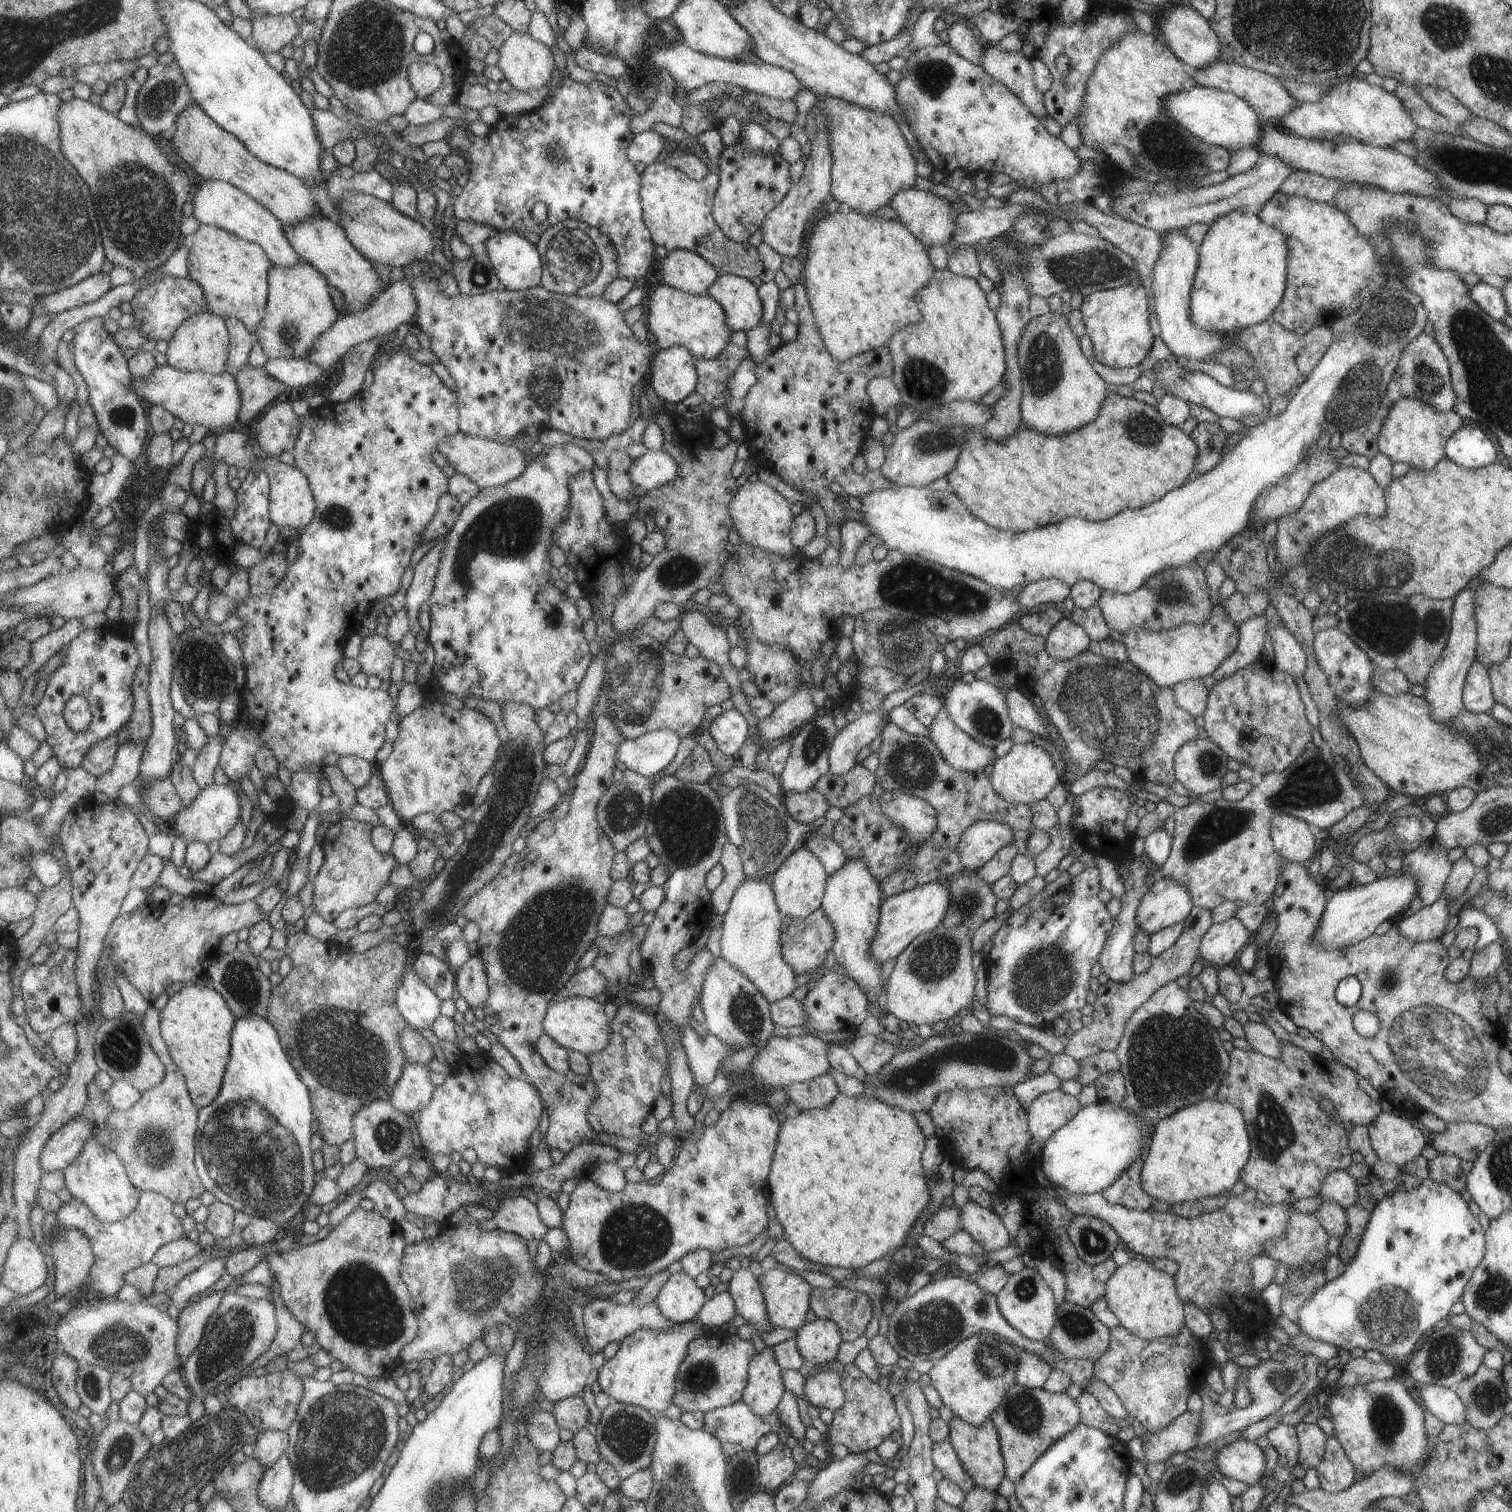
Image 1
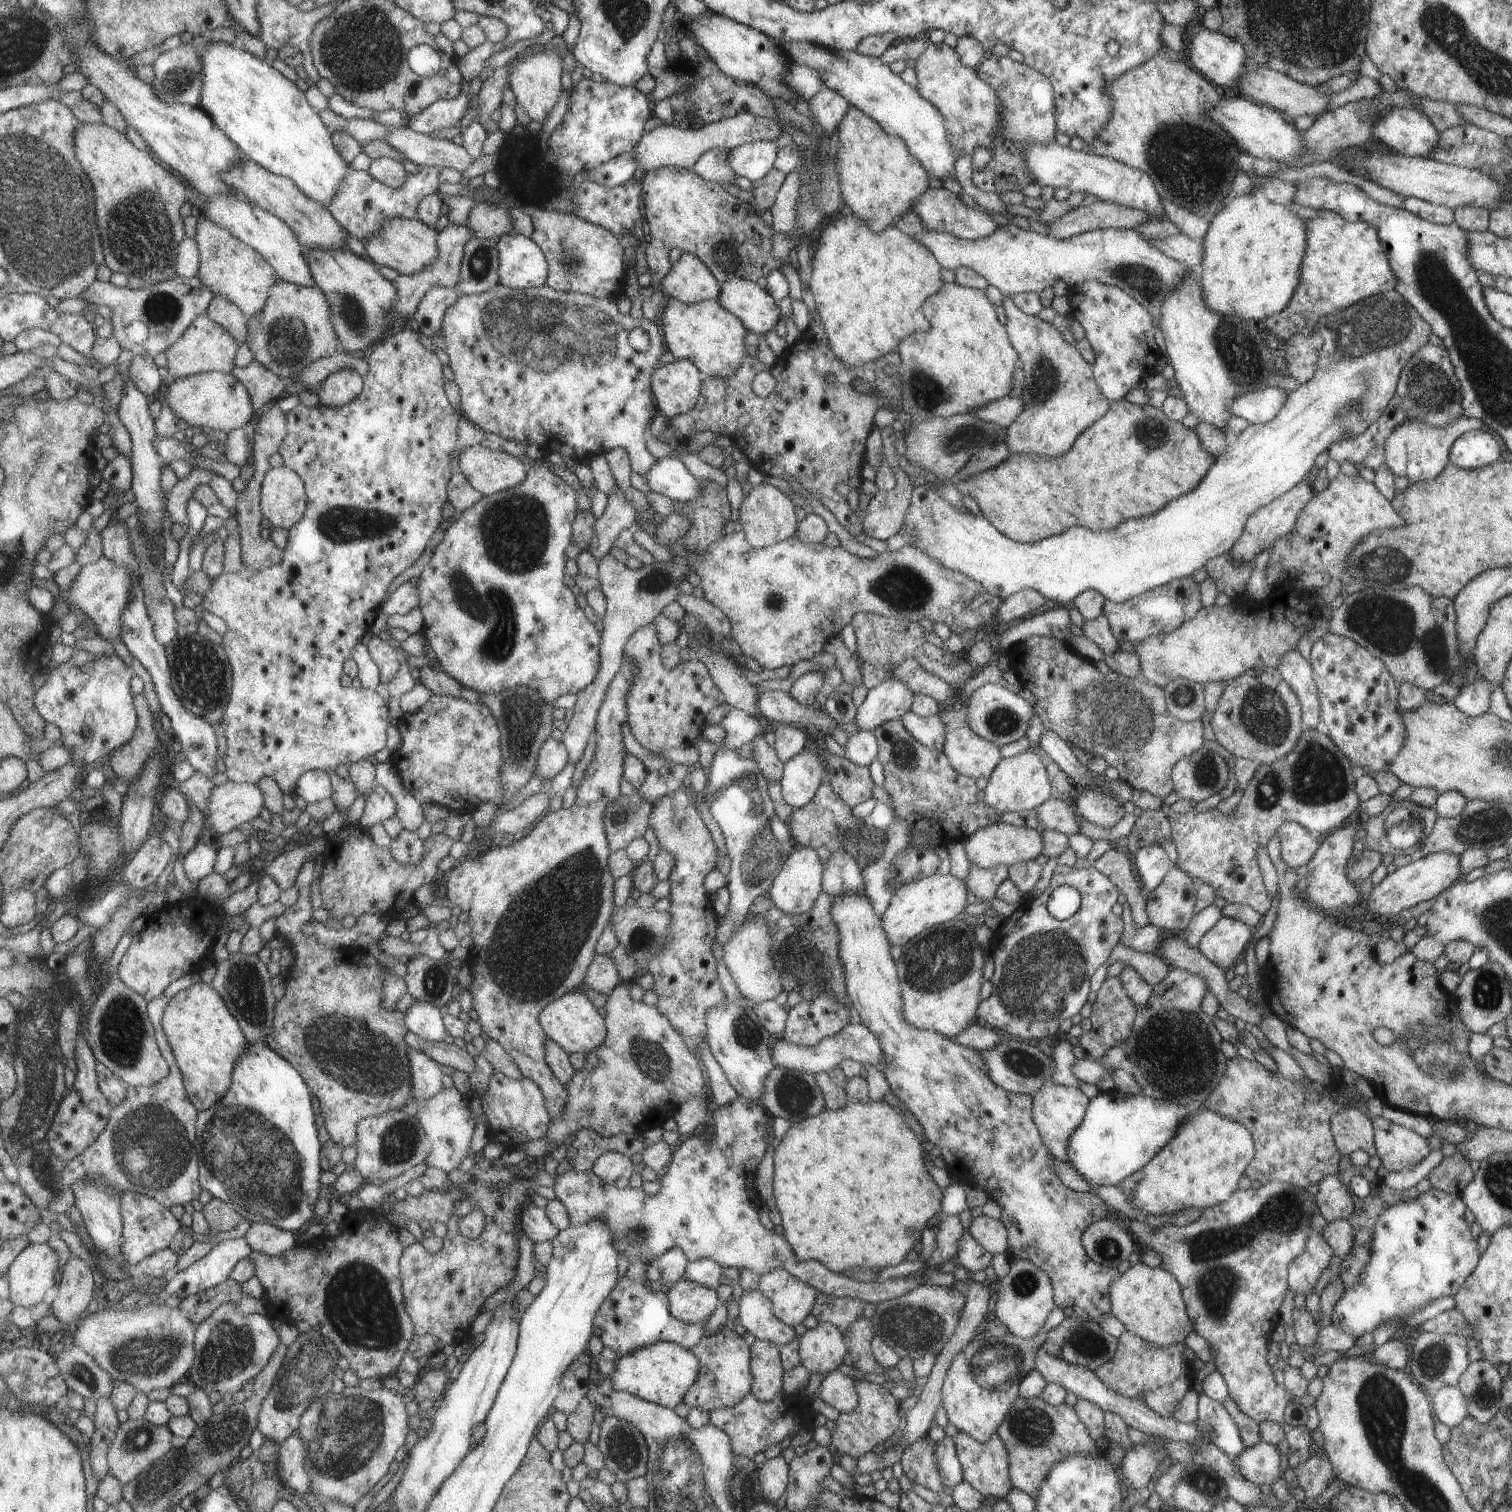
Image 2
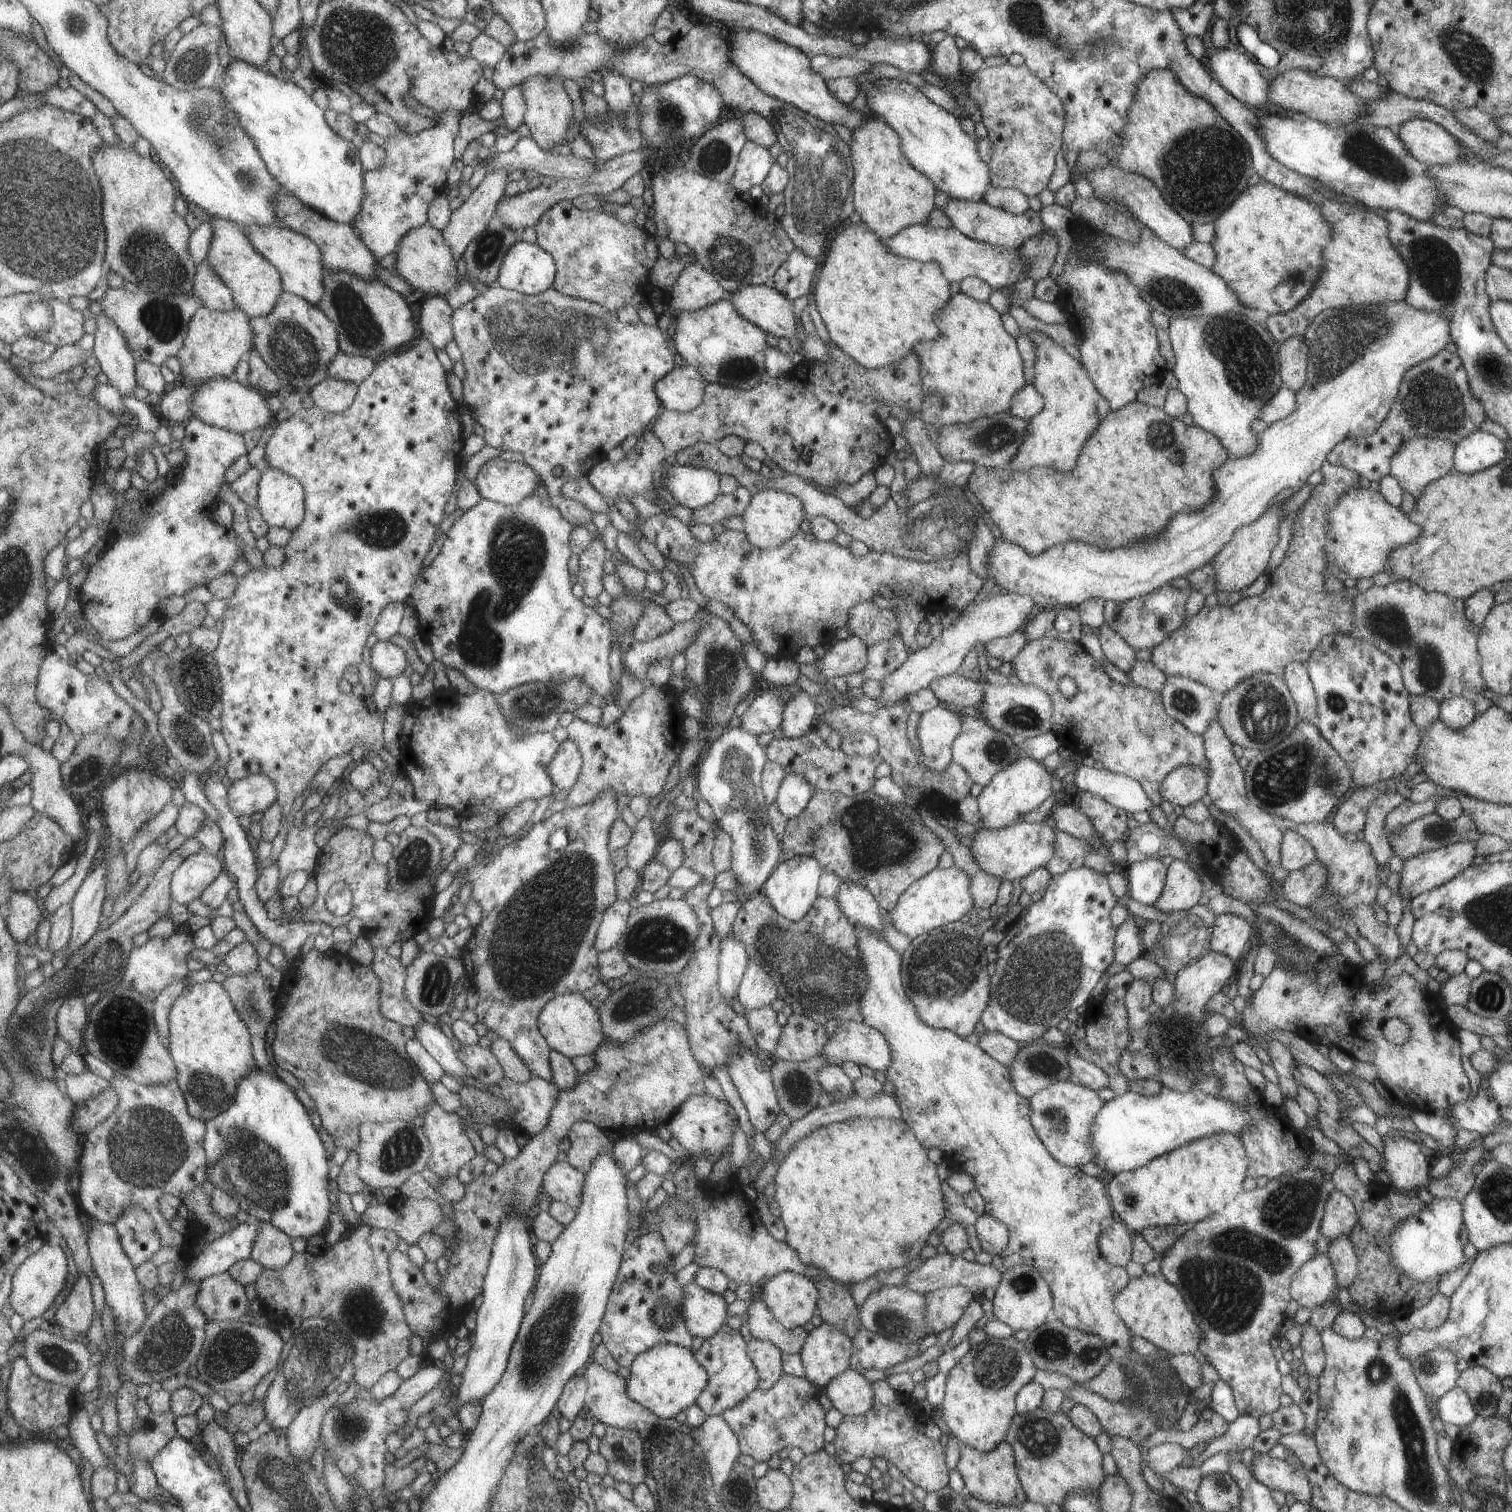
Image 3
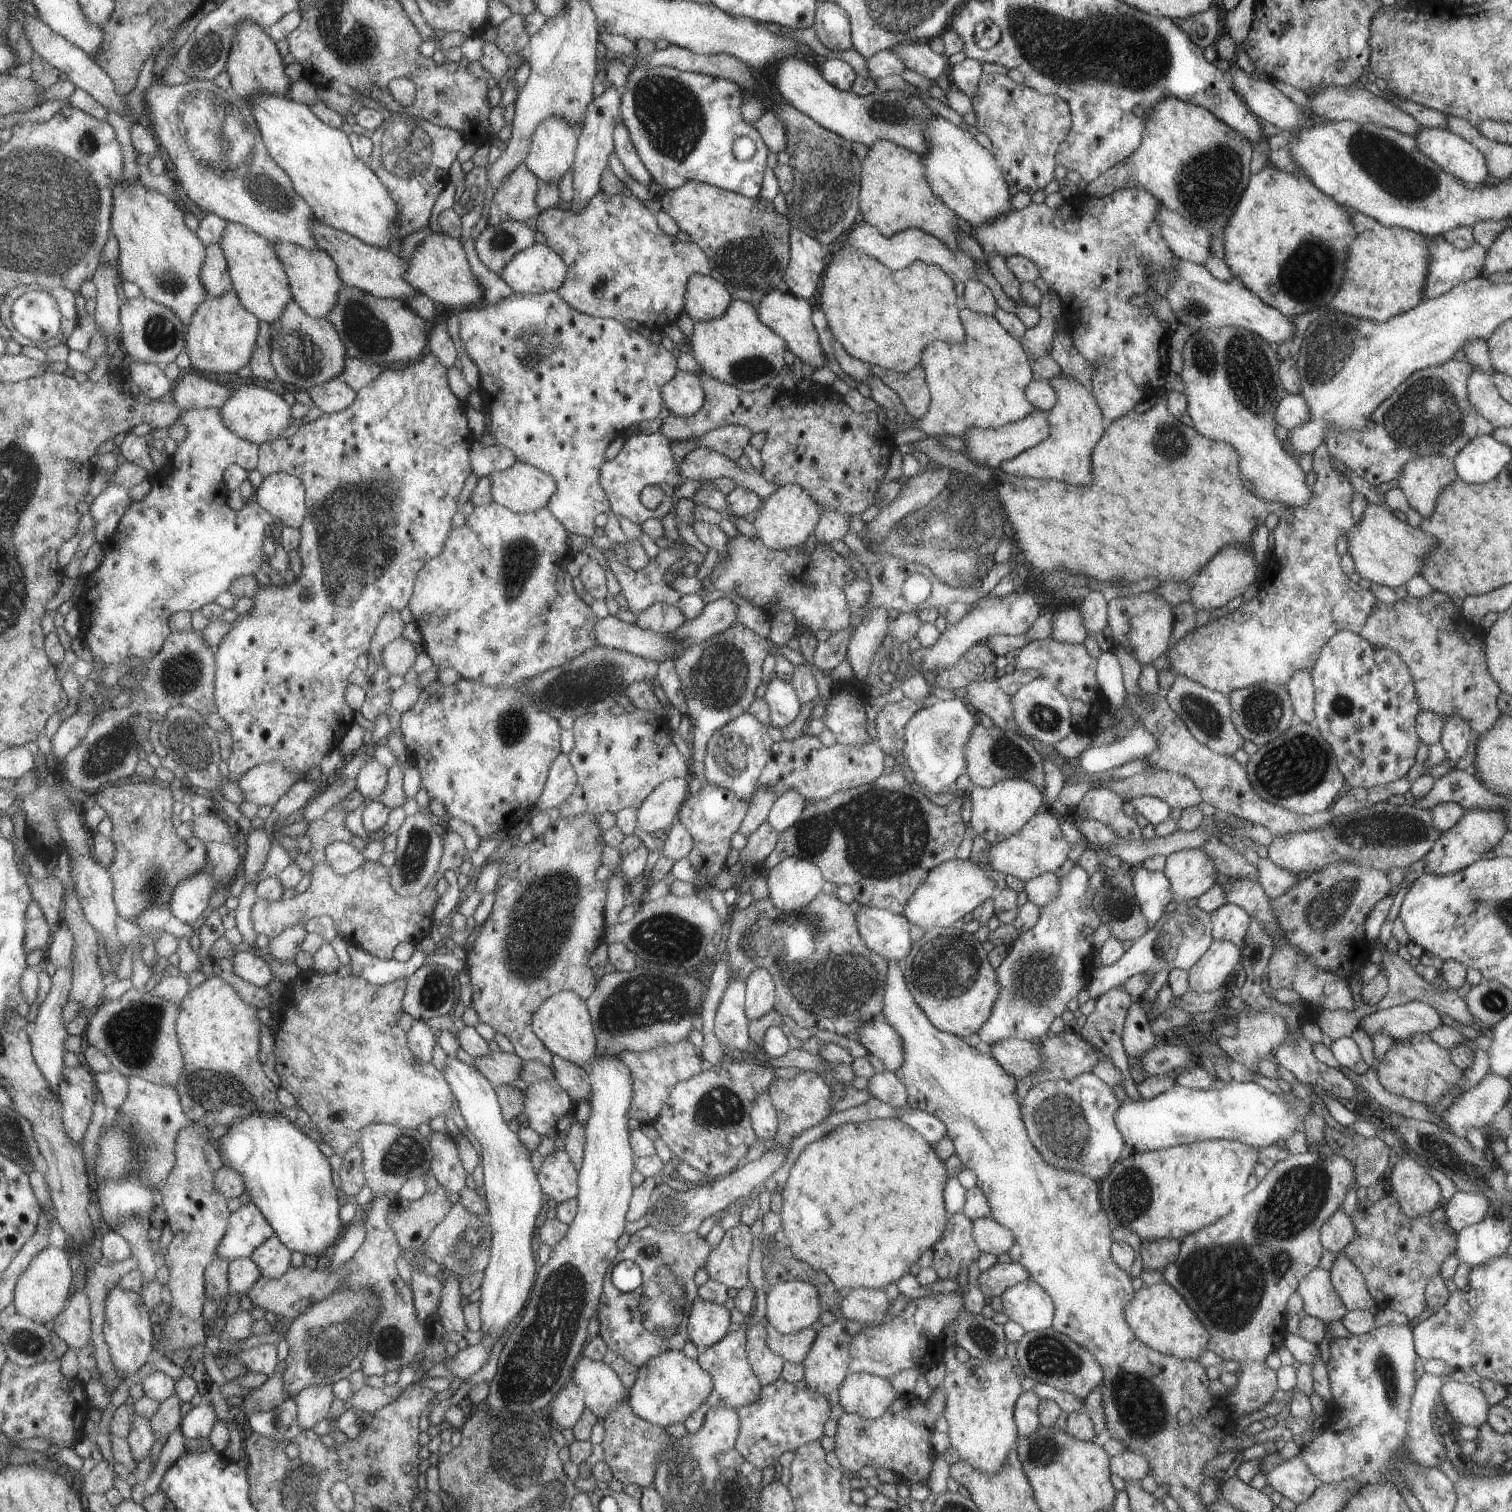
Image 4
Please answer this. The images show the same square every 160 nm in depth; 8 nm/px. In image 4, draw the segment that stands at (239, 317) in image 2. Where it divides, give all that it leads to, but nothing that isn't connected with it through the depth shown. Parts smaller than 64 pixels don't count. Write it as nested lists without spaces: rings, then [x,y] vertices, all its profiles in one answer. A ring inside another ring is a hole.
[[[220,243],[209,245],[206,249],[208,255],[201,269],[201,278],[208,292],[207,298],[214,299],[233,291],[234,284],[225,251]]]

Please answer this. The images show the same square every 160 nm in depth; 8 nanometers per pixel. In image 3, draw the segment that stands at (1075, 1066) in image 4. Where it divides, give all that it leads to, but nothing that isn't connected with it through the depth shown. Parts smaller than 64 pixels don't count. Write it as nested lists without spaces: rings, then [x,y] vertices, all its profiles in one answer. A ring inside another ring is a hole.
[[[1042,1040],[1020,1045],[1012,1062],[1007,1066],[1013,1090],[1019,1096],[1029,1098],[1047,1085],[1067,1080],[1070,1071],[1066,1059],[1068,1056],[1066,1050],[1061,1046],[1054,1046]]]

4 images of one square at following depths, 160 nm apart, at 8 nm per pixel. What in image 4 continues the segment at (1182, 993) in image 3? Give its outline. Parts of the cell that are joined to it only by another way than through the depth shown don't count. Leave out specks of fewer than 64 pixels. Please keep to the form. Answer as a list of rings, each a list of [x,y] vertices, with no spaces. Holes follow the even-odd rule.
[[[1211,941],[1201,958],[1188,968],[1188,988],[1197,994],[1223,989],[1225,978],[1240,962],[1240,947],[1227,941]]]

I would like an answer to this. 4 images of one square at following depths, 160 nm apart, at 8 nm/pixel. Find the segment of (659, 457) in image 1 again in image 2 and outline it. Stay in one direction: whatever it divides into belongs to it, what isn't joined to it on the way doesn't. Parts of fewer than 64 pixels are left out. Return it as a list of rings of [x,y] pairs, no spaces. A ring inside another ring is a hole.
[[[669,456],[655,460],[645,478],[653,492],[675,502],[689,502],[703,490],[703,482],[691,475],[681,461]]]

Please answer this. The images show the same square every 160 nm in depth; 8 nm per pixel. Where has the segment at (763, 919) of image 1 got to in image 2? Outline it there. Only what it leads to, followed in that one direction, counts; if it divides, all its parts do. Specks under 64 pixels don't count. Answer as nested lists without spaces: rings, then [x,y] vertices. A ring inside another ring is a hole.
[[[746,916],[745,920],[739,924],[731,940],[725,942],[723,949],[722,961],[730,973],[730,979],[737,986],[741,997],[752,1003],[761,1003],[774,999],[781,991],[781,982],[779,974],[773,968],[771,960],[771,936],[765,926],[765,920],[755,918],[755,916]]]

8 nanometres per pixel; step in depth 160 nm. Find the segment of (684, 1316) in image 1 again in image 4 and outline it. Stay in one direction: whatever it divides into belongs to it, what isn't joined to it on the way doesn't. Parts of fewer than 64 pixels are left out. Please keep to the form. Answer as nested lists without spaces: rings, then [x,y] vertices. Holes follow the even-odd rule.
[[[700,1296],[692,1302],[688,1316],[688,1340],[698,1348],[706,1349],[725,1336],[729,1326],[729,1312],[724,1305],[706,1301]]]

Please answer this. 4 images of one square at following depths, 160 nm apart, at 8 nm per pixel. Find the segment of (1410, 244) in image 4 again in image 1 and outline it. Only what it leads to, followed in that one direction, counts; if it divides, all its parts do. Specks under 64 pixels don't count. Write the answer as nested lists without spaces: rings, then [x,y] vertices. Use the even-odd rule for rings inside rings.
[[[1277,192],[1256,216],[1281,232],[1287,232],[1287,282],[1282,300],[1270,318],[1297,336],[1321,324],[1328,325],[1336,317],[1348,316],[1387,281],[1373,244],[1369,244],[1369,240],[1357,232],[1355,224],[1331,202],[1316,202]]]

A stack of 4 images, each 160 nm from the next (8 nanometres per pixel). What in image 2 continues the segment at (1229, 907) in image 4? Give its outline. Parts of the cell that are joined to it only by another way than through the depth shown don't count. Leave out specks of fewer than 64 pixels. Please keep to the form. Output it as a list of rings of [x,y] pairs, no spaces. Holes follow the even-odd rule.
[[[1222,917],[1197,942],[1197,950],[1217,968],[1231,970],[1231,964],[1251,938],[1251,928],[1241,920]]]

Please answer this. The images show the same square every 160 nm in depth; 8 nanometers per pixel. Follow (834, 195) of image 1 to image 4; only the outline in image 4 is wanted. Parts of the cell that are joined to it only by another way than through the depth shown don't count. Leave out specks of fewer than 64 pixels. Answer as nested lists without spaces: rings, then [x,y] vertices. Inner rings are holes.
[[[878,140],[868,146],[865,158],[861,163],[860,209],[862,220],[867,225],[878,228],[885,237],[913,227],[937,237],[937,240],[945,243],[950,249],[960,249],[955,242],[955,214],[932,191],[925,178],[924,163],[920,156],[905,147],[896,145],[893,141]]]

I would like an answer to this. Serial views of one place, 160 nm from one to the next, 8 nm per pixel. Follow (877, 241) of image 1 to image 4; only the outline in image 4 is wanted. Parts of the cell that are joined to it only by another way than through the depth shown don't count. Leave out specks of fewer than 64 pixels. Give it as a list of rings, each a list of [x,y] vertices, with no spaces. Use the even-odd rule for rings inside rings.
[[[843,248],[832,254],[831,261],[824,268],[819,292],[820,308],[832,338],[845,352],[852,359],[896,373],[904,373],[917,366],[925,344],[933,340],[961,342],[964,339],[964,325],[959,322],[955,300],[951,277],[939,266],[916,261],[893,271],[867,255]]]

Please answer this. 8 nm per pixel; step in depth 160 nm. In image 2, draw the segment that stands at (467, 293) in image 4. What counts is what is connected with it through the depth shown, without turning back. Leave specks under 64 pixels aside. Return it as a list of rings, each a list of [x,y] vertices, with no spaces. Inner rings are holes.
[[[393,218],[387,220],[387,224],[369,236],[369,240],[363,244],[368,258],[377,266],[390,267],[403,275],[413,275],[437,262],[439,234],[435,228],[424,224],[420,219]]]

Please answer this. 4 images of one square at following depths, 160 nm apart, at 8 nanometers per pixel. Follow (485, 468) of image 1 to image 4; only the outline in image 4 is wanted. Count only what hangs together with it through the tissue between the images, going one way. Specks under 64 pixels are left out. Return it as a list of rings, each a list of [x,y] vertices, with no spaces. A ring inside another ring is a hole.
[[[517,461],[511,468],[490,474],[492,500],[518,513],[547,507],[558,484],[553,475]]]

